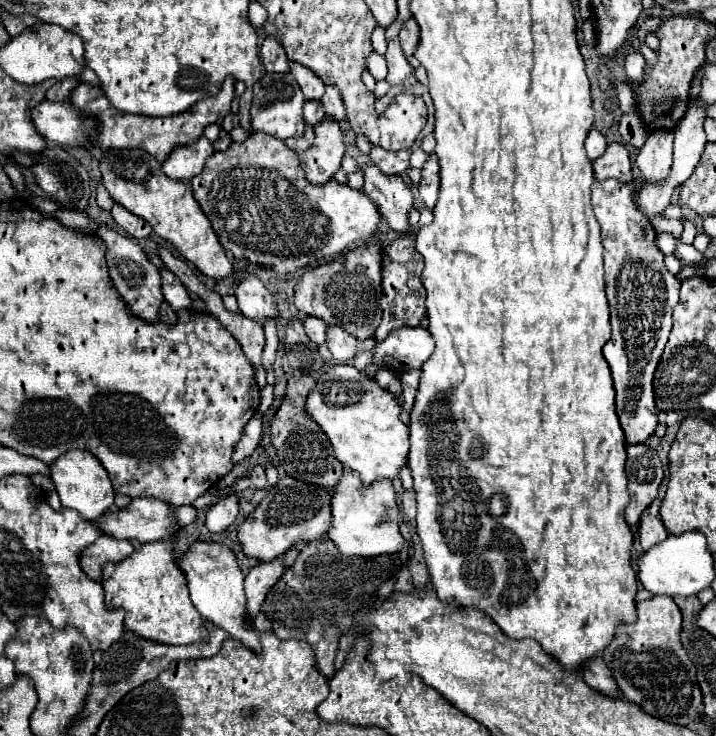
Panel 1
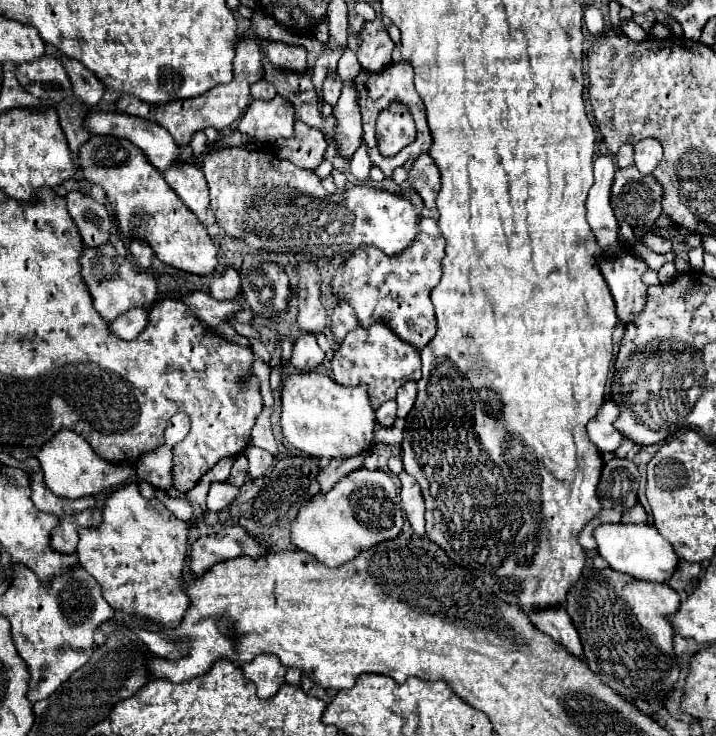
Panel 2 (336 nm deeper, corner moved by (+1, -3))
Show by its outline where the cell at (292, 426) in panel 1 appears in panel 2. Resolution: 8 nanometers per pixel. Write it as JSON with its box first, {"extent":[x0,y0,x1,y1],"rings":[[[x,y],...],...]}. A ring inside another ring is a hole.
{"extent":[213,457,321,551],"rings":[[[285,457],[275,463],[275,467],[267,473],[267,477],[261,479],[245,479],[245,483],[239,487],[239,495],[227,505],[223,511],[217,511],[213,517],[217,519],[215,523],[219,525],[233,525],[241,523],[241,527],[247,527],[261,539],[265,539],[271,545],[271,551],[287,551],[293,549],[289,541],[289,531],[291,523],[297,517],[297,511],[305,505],[305,493],[309,485],[317,479],[321,471],[321,465],[313,457]],[[283,537],[283,547],[279,547]]]}

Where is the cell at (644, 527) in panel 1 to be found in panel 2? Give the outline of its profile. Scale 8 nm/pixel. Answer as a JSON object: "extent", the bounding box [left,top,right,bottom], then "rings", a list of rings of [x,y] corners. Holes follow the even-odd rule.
{"extent":[621,503,647,525],"rings":[[[637,503],[633,509],[629,509],[629,513],[625,513],[625,517],[621,519],[621,523],[637,523],[637,525],[645,525],[647,523],[647,513],[641,507],[641,503]]]}

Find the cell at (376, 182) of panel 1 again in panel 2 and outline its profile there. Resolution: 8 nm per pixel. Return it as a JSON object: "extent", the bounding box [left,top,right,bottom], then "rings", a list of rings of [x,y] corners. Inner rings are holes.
{"extent":[263,57,337,141],"rings":[[[263,57],[263,77],[275,85],[277,93],[281,93],[285,99],[293,103],[297,119],[331,135],[331,139],[335,141],[335,127],[337,127],[335,115],[325,117],[319,111],[319,97],[313,93],[313,85],[309,85],[307,73],[299,75],[299,73],[277,69],[269,63],[267,57]]]}

